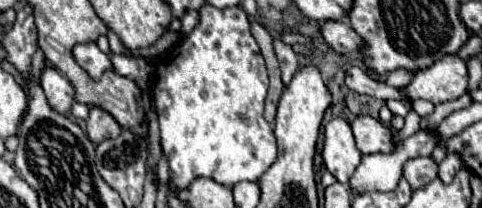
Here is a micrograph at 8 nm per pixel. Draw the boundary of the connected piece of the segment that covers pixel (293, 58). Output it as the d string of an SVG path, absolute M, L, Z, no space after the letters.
M274 40L274 52L278 56L280 62L280 70L282 70L282 82L288 86L290 80L294 78L294 74L300 70L300 62L298 62L298 54L292 50L292 46L284 44L282 40Z

